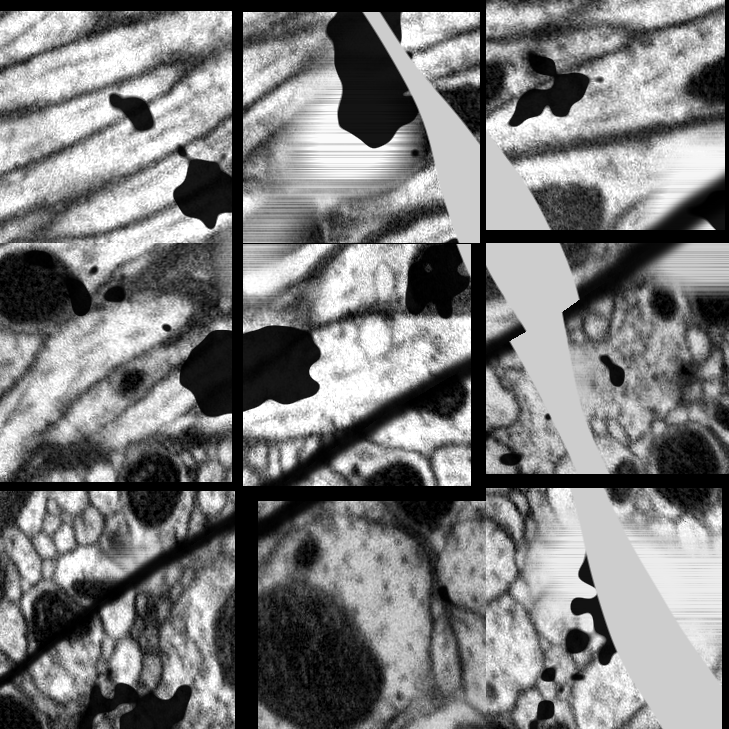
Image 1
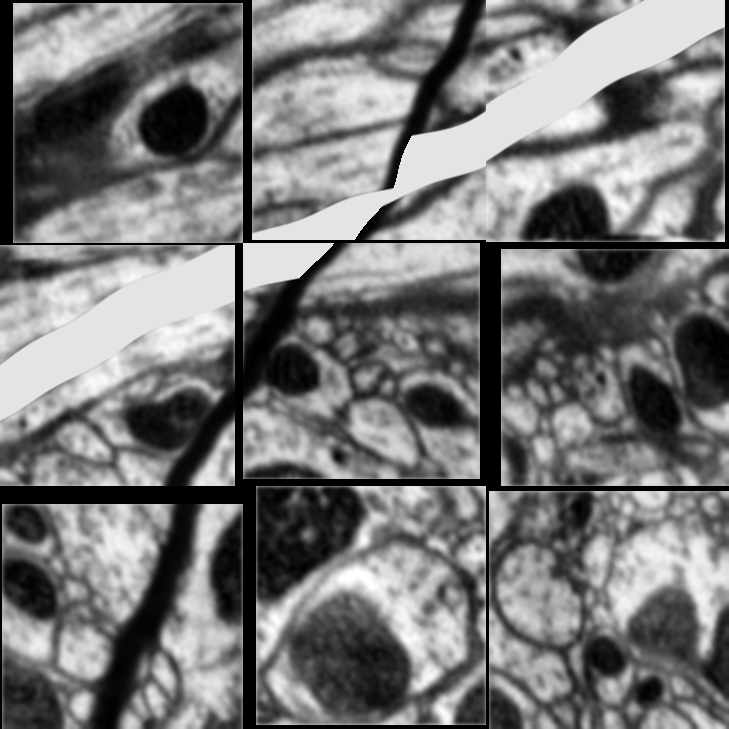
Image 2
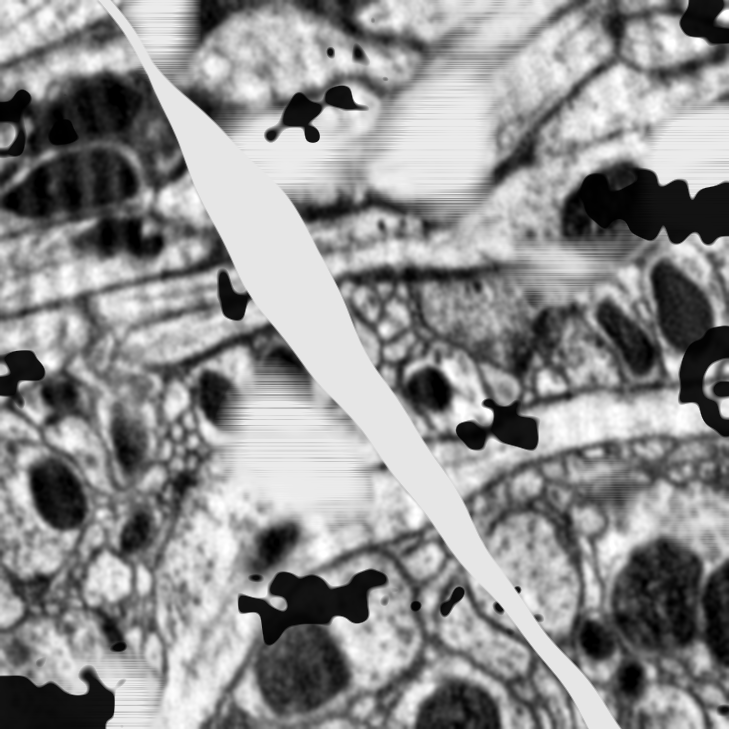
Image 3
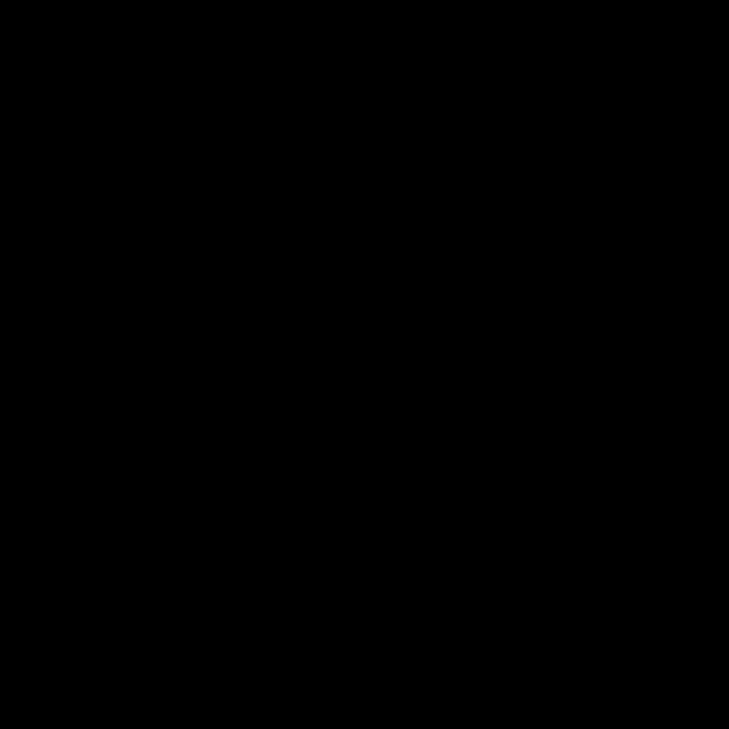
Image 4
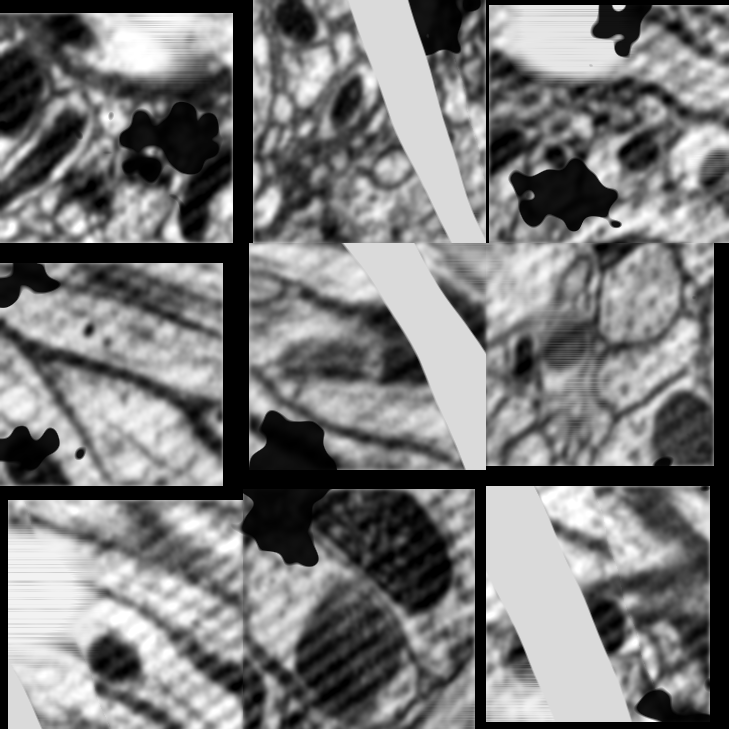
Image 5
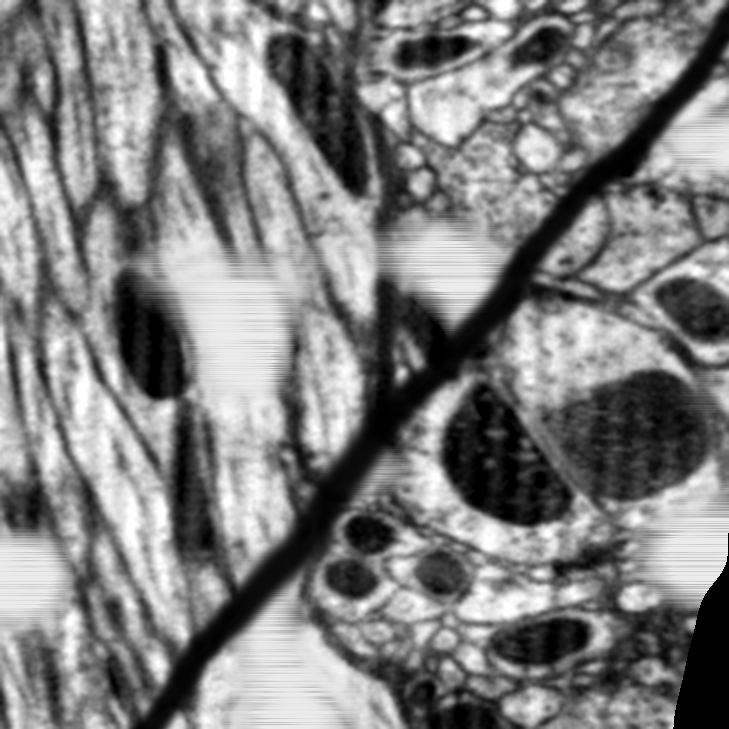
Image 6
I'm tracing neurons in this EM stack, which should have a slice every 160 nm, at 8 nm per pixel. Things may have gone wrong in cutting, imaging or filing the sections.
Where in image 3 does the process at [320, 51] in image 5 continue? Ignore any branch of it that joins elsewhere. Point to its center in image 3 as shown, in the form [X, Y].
[109, 580]

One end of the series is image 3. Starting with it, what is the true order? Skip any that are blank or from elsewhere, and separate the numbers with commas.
3, 2, 5, 6, 1

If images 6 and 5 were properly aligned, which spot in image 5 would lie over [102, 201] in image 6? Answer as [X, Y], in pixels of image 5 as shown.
[188, 325]

